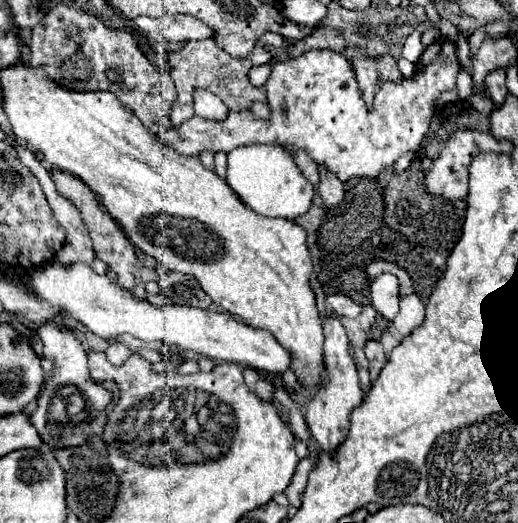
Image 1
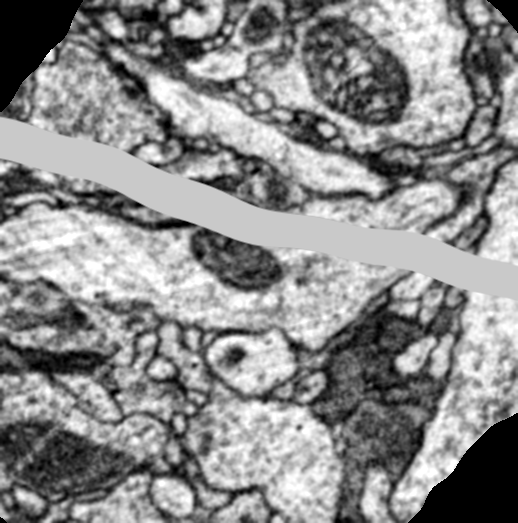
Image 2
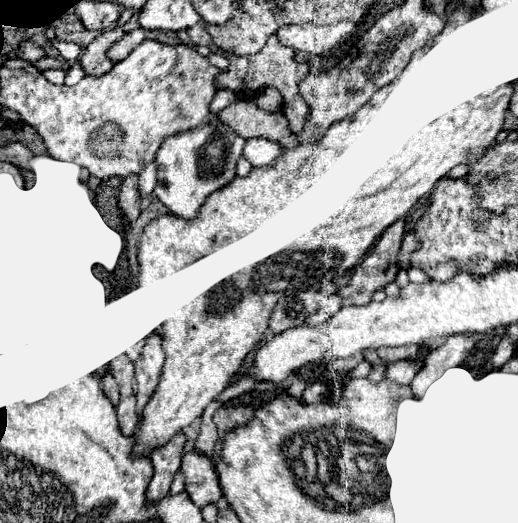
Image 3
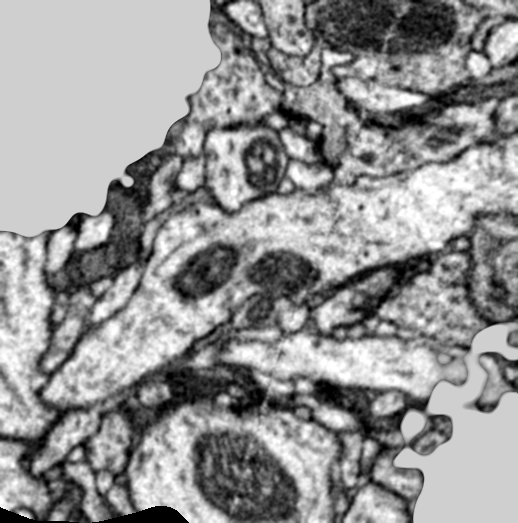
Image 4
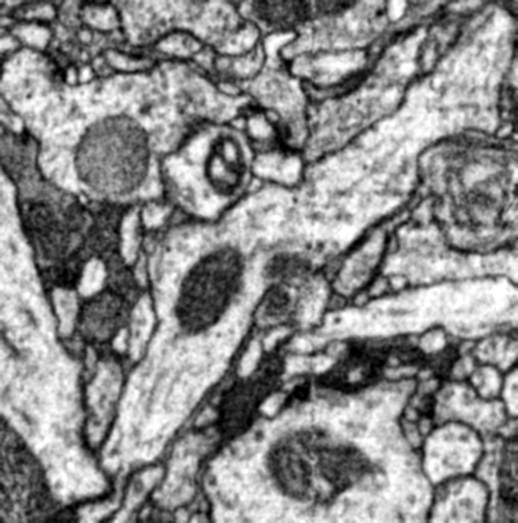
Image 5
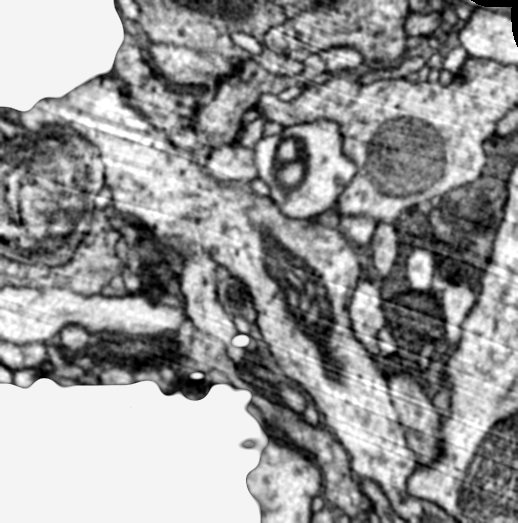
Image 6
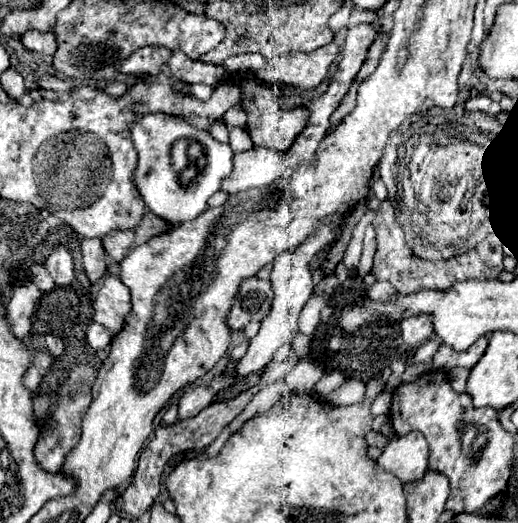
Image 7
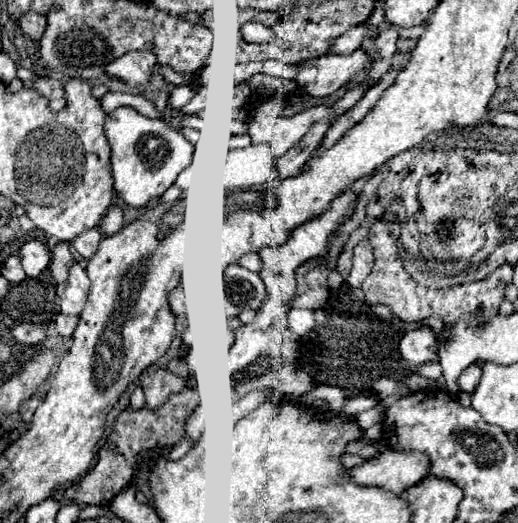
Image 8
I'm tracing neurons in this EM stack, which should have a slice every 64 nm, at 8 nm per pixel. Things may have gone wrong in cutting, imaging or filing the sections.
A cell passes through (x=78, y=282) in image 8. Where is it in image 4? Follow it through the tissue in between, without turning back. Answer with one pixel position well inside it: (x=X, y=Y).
(x=115, y=300)

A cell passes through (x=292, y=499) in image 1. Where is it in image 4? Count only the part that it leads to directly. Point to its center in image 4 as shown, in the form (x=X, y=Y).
(x=107, y=451)

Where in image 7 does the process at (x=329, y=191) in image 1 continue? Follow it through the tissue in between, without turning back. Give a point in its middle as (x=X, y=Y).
(x=93, y=248)

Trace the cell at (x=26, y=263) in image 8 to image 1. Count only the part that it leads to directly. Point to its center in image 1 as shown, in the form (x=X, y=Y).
(x=384, y=289)

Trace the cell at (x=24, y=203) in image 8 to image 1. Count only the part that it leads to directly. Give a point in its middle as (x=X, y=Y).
(x=315, y=103)

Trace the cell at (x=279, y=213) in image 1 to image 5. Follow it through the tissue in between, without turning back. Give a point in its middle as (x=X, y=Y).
(x=186, y=172)

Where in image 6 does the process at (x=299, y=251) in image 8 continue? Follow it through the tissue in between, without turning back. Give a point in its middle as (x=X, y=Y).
(x=197, y=284)

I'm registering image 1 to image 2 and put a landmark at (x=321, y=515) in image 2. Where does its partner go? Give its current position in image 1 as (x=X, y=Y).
(x=429, y=99)

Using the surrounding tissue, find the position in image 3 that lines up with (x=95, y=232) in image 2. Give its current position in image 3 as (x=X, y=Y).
(x=417, y=181)

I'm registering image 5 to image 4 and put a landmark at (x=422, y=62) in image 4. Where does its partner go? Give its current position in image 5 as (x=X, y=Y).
(x=346, y=19)

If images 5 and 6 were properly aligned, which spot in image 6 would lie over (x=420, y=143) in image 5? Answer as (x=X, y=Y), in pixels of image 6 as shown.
(x=99, y=147)

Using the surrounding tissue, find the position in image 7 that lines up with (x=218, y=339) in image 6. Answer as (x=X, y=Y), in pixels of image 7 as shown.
(x=275, y=346)

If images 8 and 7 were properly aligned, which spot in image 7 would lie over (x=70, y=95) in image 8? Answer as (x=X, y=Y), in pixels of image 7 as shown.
(x=86, y=104)

